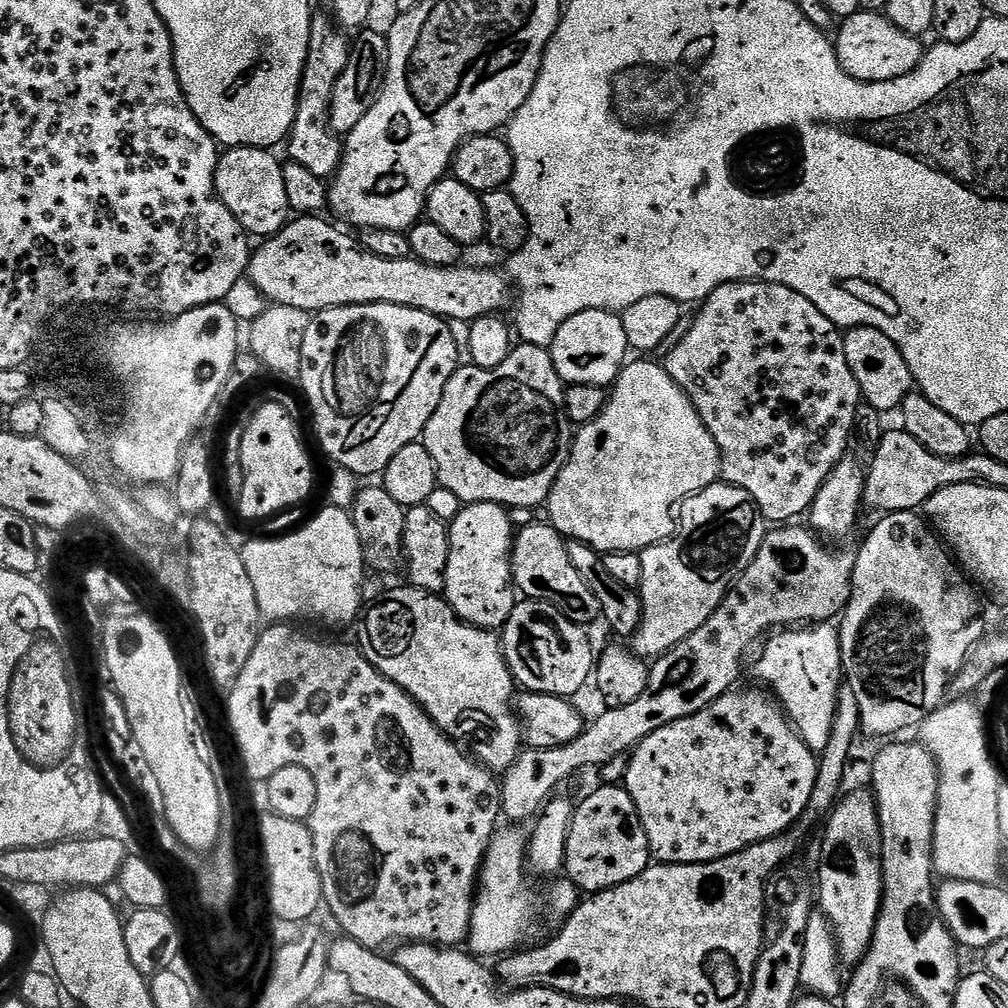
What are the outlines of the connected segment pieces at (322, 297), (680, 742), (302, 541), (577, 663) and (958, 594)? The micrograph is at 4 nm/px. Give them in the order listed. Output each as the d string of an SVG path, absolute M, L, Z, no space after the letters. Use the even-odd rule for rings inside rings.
M300 214L289 219L283 230L275 236L267 237L260 249L250 256L250 280L256 284L265 300L282 306L298 306L298 310L306 310L310 314L324 312L327 308L341 308L351 304L397 304L407 308L426 310L435 316L443 316L445 320L467 320L469 322L499 313L499 308L508 304L508 288L510 284L503 275L491 272L488 268L443 268L430 266L415 258L378 258L378 254L370 254L359 247L343 232L343 227L335 228L332 224L320 220L316 214Z
M748 688L745 692L739 690L725 692L714 702L710 702L710 706L698 710L698 714L690 714L686 718L670 722L670 726L662 726L662 730L654 730L654 734L650 734L632 749L622 784L627 788L630 798L634 798L634 806L638 806L638 818L642 818L642 826L648 839L648 850L653 861L661 864L705 864L711 860L726 858L752 844L789 831L793 827L792 823L795 820L799 821L807 812L814 794L817 753L806 746L799 732L792 727L792 721L788 719L788 713L780 705L779 700L771 692L756 688Z
M325 506L324 509L321 510L320 513L317 514L316 517L313 518L312 521L309 522L309 524L304 524L301 526L300 529L297 530L297 532L292 532L289 534L289 536L276 536L273 538L273 540L268 540L265 542L265 544L256 544L252 548L252 560L250 556L250 571L252 574L252 581L254 582L254 594L258 598L258 610L260 611L261 617L265 621L268 622L300 622L296 620L321 620L322 623L324 624L348 624L357 619L361 615L362 612L362 604L360 608L360 591L363 590L364 588L364 572L366 573L366 565L364 562L364 559L362 558L362 542L358 542L358 530L354 526L354 522L352 521L351 515L345 509L342 508L334 508L331 506Z
M521 599L502 629L504 657L513 681L521 689L572 698L594 676L594 652L587 627L566 619L557 608L541 600Z
M892 512L883 515L880 518L880 522L871 530L870 534L867 536L866 540L863 542L861 548L857 549L857 555L855 560L855 570L852 575L852 594L851 598L848 600L848 604L844 609L839 624L838 631L840 633L840 660L841 660L841 669L842 674L847 684L847 687L854 690L854 696L858 701L858 706L860 707L860 726L863 732L863 735L868 736L888 736L884 738L892 738L895 732L904 732L907 728L915 729L917 726L924 723L924 720L932 713L936 712L946 700L944 695L949 695L952 681L956 677L956 673L960 671L960 668L964 666L964 663L968 658L968 651L971 650L971 647L974 646L981 638L986 634L987 628L985 622L980 619L980 614L982 612L982 606L980 600L976 594L977 589L973 586L973 583L967 579L965 573L959 568L959 565L951 558L947 547L941 542L941 539L935 534L935 531L929 526L928 522L917 512Z

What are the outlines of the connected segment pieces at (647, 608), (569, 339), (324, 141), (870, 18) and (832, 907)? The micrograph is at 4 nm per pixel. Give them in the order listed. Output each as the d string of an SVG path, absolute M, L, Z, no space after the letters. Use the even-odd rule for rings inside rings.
M717 482L706 490L688 496L678 505L678 527L669 540L658 542L640 553L642 582L639 586L640 605L644 613L638 630L631 637L630 647L641 658L659 658L681 644L722 602L729 588L754 562L766 535L766 521L754 498L733 484Z
M582 310L582 314L574 314L562 322L550 351L554 370L565 385L581 384L603 389L616 383L630 356L620 316L606 310Z
M320 10L310 22L310 42L306 50L306 66L302 70L302 82L298 94L298 110L292 123L292 130L286 141L288 160L306 166L314 174L331 178L340 169L340 160L344 157L344 146L332 122L332 95L338 78L350 62L352 44L349 33L341 28L327 11Z
M855 12L839 21L840 29L834 35L838 62L850 78L862 82L890 82L910 74L920 64L926 48L921 37L904 32L888 20L884 12Z
M868 790L841 795L826 823L824 837L820 840L820 865L816 868L818 908L827 918L836 938L839 963L855 966L862 962L872 944L884 893L880 865L880 815L875 795Z

